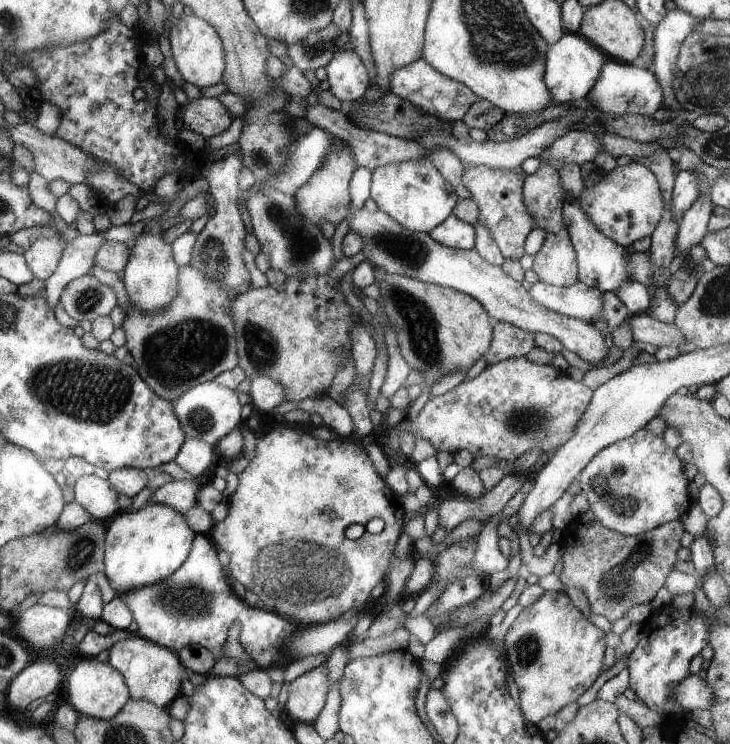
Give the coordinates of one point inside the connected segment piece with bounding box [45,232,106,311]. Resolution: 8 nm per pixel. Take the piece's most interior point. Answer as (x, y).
(78, 257)

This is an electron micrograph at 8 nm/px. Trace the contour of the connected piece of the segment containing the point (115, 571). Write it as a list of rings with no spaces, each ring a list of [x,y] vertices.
[[[151,502],[142,510],[124,510],[106,526],[104,573],[116,596],[144,589],[174,575],[188,560],[197,537],[182,513],[170,506]]]

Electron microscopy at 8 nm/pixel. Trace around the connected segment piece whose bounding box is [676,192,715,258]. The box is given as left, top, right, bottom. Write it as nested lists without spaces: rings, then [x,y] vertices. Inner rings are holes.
[[[709,192],[702,193],[694,204],[682,214],[676,238],[677,255],[688,258],[692,246],[698,245],[702,241],[708,232],[707,225],[714,208]]]

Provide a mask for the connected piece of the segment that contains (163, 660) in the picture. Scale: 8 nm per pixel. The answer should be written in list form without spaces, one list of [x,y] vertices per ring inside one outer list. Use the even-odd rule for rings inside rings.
[[[132,635],[126,640],[116,642],[109,651],[110,660],[108,663],[124,676],[133,700],[147,701],[155,706],[165,708],[182,694],[182,674],[187,670],[179,662],[177,654],[168,648]]]

